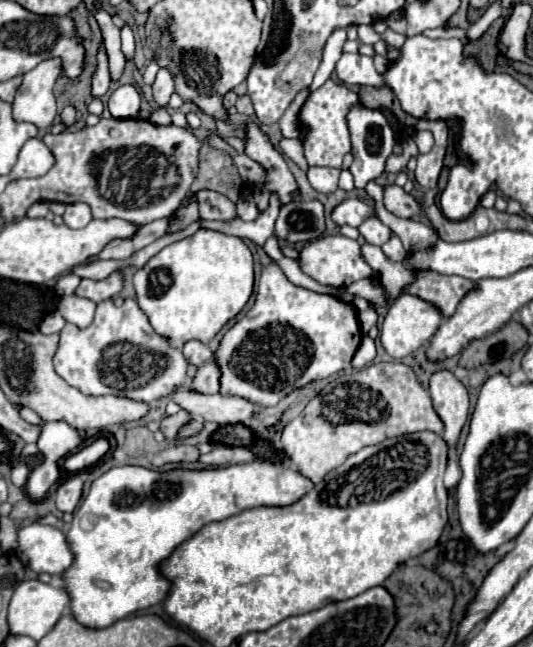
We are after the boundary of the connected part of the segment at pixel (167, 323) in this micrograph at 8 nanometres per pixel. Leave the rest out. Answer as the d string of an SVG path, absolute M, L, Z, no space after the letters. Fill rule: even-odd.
M201 228L191 238L155 254L135 272L133 286L137 304L147 314L153 330L165 336L173 348L183 348L189 340L209 344L253 294L253 256L241 238Z

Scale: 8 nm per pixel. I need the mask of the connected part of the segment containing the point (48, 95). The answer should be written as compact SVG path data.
M45 60L23 76L13 98L13 120L29 122L37 128L49 128L57 116L53 86L61 74L59 60Z

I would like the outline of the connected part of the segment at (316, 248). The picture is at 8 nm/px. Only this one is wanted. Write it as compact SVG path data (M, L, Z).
M323 236L319 240L307 242L299 254L299 266L307 276L317 280L319 284L327 284L335 288L349 286L361 278L373 276L373 268L361 256L357 240L351 240L345 236Z

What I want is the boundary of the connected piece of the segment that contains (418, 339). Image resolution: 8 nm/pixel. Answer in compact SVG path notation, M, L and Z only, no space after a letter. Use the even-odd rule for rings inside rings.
M403 294L399 300L393 302L393 306L389 308L389 312L383 320L383 328L381 328L383 348L393 358L405 358L429 342L429 338L439 328L441 320L443 320L441 310L435 304L429 304L429 302L425 302L413 294Z

